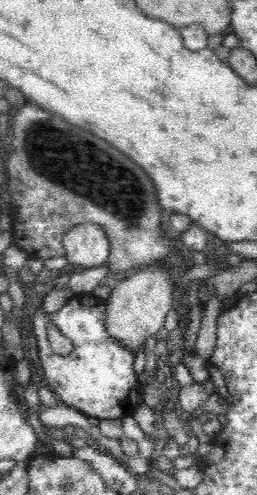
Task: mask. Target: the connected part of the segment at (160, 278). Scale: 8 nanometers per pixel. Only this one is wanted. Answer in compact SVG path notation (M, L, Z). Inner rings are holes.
M160 265L139 269L132 276L120 281L111 296L105 300L107 332L123 346L127 346L134 355L137 355L137 349L148 337L169 326L171 307L174 306L174 283L169 273L166 267Z

